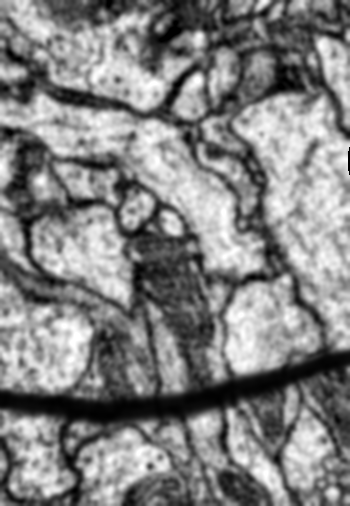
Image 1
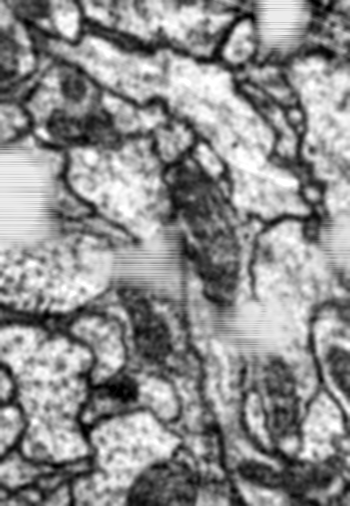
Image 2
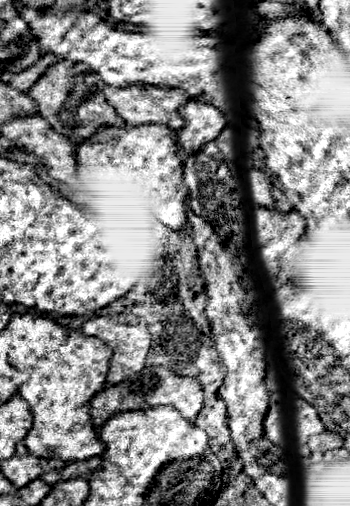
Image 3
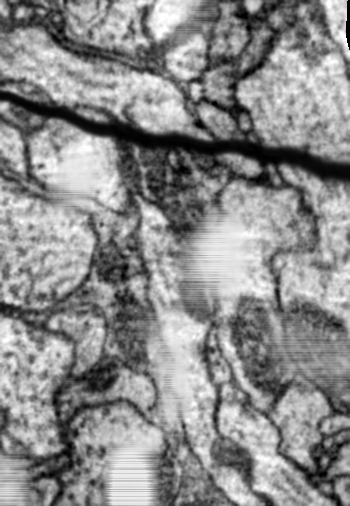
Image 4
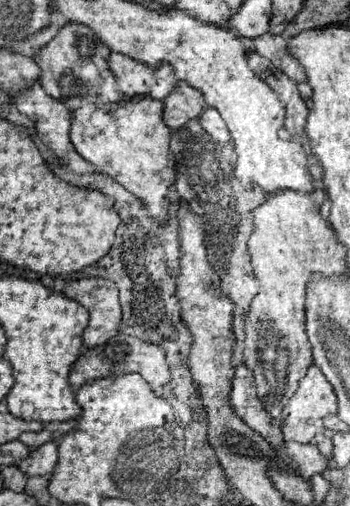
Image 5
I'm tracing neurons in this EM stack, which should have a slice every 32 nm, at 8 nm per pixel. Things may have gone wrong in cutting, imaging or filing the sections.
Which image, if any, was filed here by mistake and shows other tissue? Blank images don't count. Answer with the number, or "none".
none

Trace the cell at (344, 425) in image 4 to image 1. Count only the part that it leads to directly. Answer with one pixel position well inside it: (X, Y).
(334, 464)

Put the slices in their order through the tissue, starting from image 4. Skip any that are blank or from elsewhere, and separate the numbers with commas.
4, 3, 1, 5, 2

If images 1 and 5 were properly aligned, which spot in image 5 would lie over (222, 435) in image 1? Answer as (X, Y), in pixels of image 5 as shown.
(226, 392)

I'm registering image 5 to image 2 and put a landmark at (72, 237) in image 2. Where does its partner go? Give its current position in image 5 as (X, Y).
(76, 198)

